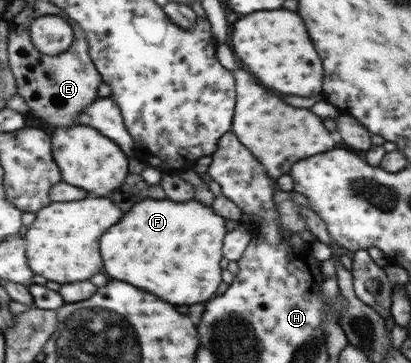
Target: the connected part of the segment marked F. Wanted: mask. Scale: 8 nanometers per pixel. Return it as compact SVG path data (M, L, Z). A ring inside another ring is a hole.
M195 199L187 202L142 200L102 238L102 256L112 280L130 282L164 302L178 306L204 303L220 284L220 246L224 220Z

